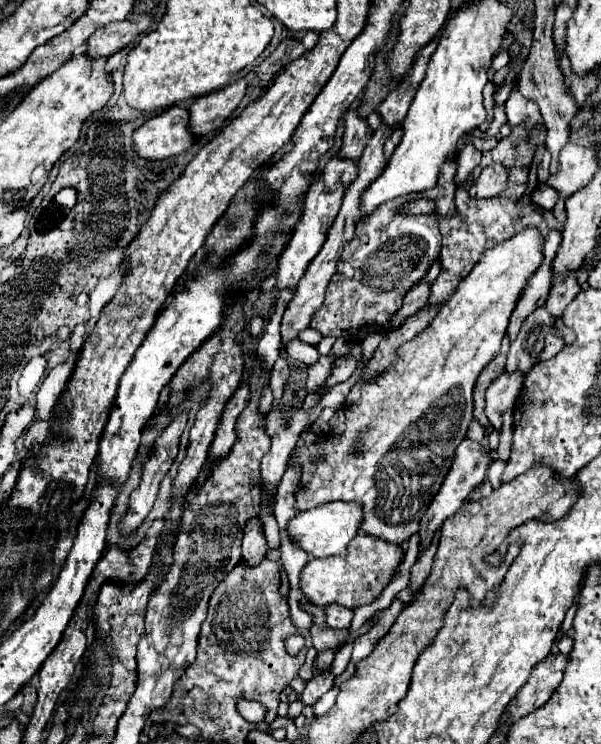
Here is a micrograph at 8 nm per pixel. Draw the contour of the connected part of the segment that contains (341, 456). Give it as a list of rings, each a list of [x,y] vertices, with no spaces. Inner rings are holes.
[[[524,230],[484,252],[434,320],[414,340],[400,346],[392,368],[372,384],[352,386],[344,405],[344,434],[302,434],[294,458],[302,462],[300,486],[306,490],[296,494],[296,510],[332,500],[356,500],[364,506],[362,530],[366,534],[404,544],[418,532],[420,516],[444,482],[456,446],[466,438],[476,376],[496,356],[508,318],[528,276],[540,262],[542,240],[540,232],[532,230]],[[354,446],[360,454],[354,454]],[[320,454],[324,454],[324,462],[312,464],[312,458]]]

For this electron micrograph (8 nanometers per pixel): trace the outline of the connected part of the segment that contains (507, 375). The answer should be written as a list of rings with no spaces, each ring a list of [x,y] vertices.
[[[504,370],[496,380],[490,382],[486,390],[486,416],[496,430],[500,430],[502,426],[500,414],[506,408],[514,406],[516,396],[520,394],[522,382],[524,382],[524,376],[520,372],[508,372],[508,370]]]

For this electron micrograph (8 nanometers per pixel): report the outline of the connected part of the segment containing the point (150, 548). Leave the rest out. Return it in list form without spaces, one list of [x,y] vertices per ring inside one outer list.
[[[154,520],[154,524],[148,528],[144,540],[140,540],[140,544],[136,544],[134,548],[122,550],[118,546],[110,546],[92,572],[92,578],[86,586],[84,600],[94,604],[94,598],[98,596],[100,586],[108,580],[136,584],[140,578],[144,578],[152,564],[152,556],[154,556],[162,530],[164,530],[164,520]]]

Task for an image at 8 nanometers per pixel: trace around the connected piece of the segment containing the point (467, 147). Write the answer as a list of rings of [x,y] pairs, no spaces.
[[[464,144],[458,150],[458,172],[456,172],[456,186],[462,186],[466,178],[472,174],[472,170],[480,164],[482,152],[476,150],[472,144]]]

